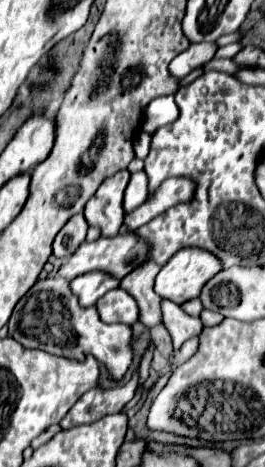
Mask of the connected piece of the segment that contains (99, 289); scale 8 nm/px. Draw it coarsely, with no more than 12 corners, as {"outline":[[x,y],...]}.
{"outline":[[107,272],[71,280],[81,306],[95,306],[119,280]]}

